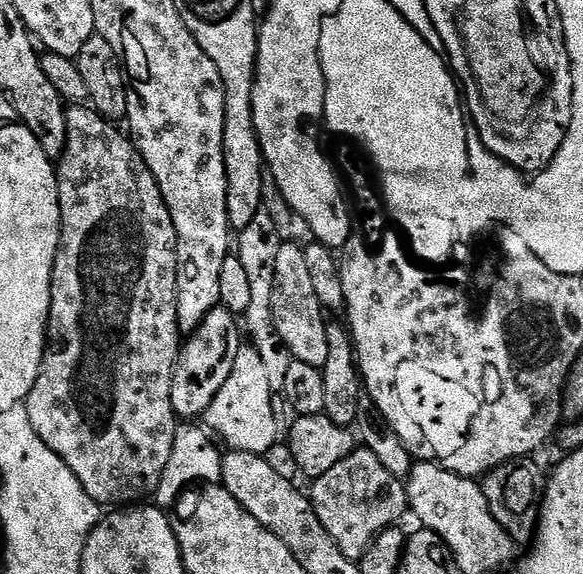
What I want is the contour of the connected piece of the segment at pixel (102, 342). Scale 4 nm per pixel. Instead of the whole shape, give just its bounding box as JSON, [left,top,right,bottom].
[25,105,180,505]

